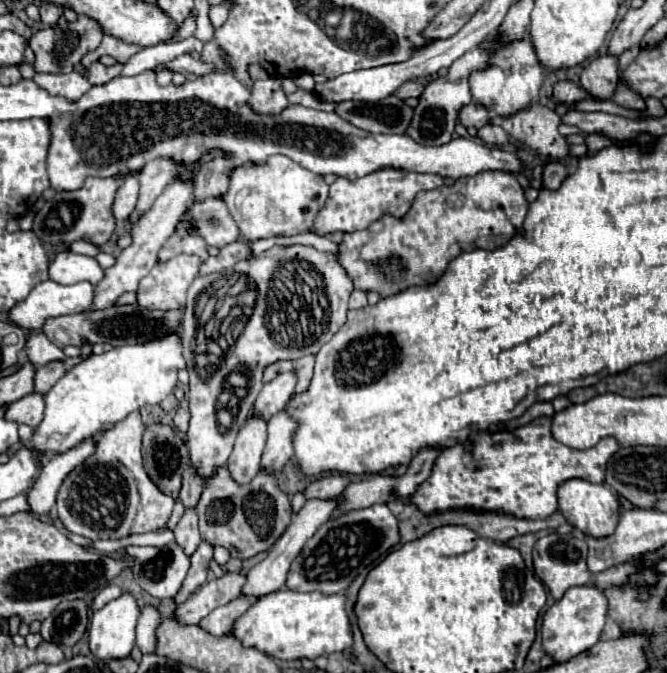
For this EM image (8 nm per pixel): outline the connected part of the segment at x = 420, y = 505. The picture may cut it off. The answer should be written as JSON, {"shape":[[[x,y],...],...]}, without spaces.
{"shape":[[[542,416],[536,418],[534,422],[520,426],[516,430],[502,430],[502,432],[472,432],[470,434],[470,444],[472,450],[468,450],[464,444],[456,444],[450,448],[444,448],[442,454],[436,458],[432,474],[428,480],[424,480],[418,490],[410,496],[410,504],[416,506],[420,512],[430,514],[430,512],[440,512],[448,508],[476,508],[476,510],[486,510],[486,512],[504,512],[504,514],[514,514],[518,518],[548,518],[558,510],[558,486],[564,484],[566,480],[572,478],[584,478],[588,482],[604,482],[604,470],[608,458],[620,448],[618,440],[614,436],[602,438],[596,446],[588,450],[572,450],[570,446],[564,446],[552,436],[552,418]]]}

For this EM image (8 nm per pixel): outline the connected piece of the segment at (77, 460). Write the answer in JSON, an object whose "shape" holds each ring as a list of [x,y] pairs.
{"shape":[[[88,438],[66,452],[50,456],[42,464],[42,470],[38,472],[32,488],[26,492],[26,500],[28,500],[32,514],[36,514],[36,516],[50,514],[50,510],[56,504],[56,494],[58,494],[62,480],[76,466],[80,466],[86,458],[90,458],[94,452],[96,452],[96,442],[92,438]]]}

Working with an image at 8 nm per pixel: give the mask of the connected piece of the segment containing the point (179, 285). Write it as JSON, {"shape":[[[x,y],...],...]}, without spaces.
{"shape":[[[174,256],[166,262],[156,262],[136,290],[136,304],[146,310],[176,310],[186,306],[186,290],[198,276],[198,256]]]}

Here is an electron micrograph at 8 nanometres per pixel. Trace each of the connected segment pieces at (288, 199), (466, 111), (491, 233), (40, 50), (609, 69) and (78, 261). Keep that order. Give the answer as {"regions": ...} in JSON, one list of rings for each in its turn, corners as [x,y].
{"regions":[[[[274,154],[264,164],[244,164],[230,174],[230,188],[224,202],[238,222],[240,236],[248,242],[270,236],[294,236],[308,232],[328,198],[328,184],[322,176],[298,166],[294,160]]],[[[472,102],[468,106],[464,106],[460,110],[460,122],[468,128],[468,126],[474,126],[474,128],[482,128],[490,122],[488,118],[488,108],[484,108],[482,104],[478,102]]],[[[480,172],[480,174],[476,174],[476,176],[458,178],[452,186],[440,186],[440,188],[434,188],[434,190],[426,190],[426,192],[422,192],[422,194],[416,194],[416,198],[414,198],[410,210],[408,210],[402,218],[396,218],[396,216],[392,216],[392,214],[384,214],[382,218],[374,220],[366,230],[356,230],[356,232],[346,232],[346,234],[342,234],[342,242],[338,244],[336,260],[338,260],[338,264],[346,270],[348,278],[352,280],[352,284],[354,284],[356,290],[376,292],[380,298],[388,298],[388,296],[400,294],[400,292],[404,292],[404,290],[408,290],[408,288],[412,288],[412,286],[422,286],[422,284],[426,284],[426,282],[420,278],[422,272],[426,272],[426,270],[434,270],[438,276],[442,276],[442,274],[446,272],[448,264],[450,264],[458,254],[462,254],[462,252],[470,252],[470,250],[478,250],[478,248],[482,248],[482,250],[502,248],[510,238],[514,238],[514,236],[518,236],[518,234],[524,234],[522,224],[524,224],[526,214],[528,214],[528,200],[526,200],[524,190],[522,190],[522,186],[518,184],[518,180],[516,180],[514,174],[506,174],[506,172]]],[[[78,16],[74,22],[68,22],[64,32],[50,32],[50,30],[46,30],[46,32],[48,34],[34,34],[28,44],[36,54],[34,70],[50,72],[50,74],[66,74],[66,72],[74,70],[74,64],[78,64],[88,50],[98,48],[102,42],[102,36],[104,36],[102,26],[94,18],[88,18],[88,16]]],[[[604,54],[604,56],[590,60],[588,66],[584,66],[582,76],[580,76],[580,84],[596,100],[606,100],[614,94],[616,84],[618,84],[618,76],[620,76],[618,58],[612,54]]],[[[58,252],[50,260],[48,278],[58,284],[76,284],[82,280],[98,284],[102,280],[102,268],[90,256],[74,252]]]]}

